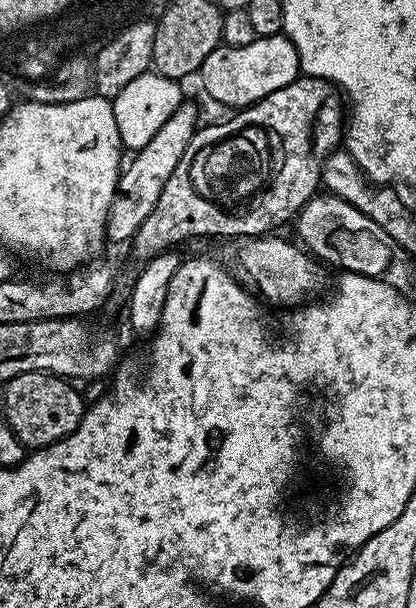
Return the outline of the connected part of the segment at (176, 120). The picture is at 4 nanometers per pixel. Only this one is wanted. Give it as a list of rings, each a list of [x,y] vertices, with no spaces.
[[[189,100],[182,101],[175,112],[171,112],[171,120],[155,132],[150,142],[142,150],[136,151],[133,158],[128,159],[127,165],[121,171],[121,179],[117,182],[117,191],[111,200],[109,209],[109,219],[105,221],[105,237],[110,243],[125,242],[128,243],[136,234],[137,229],[151,216],[151,211],[155,204],[159,204],[159,195],[163,193],[163,184],[171,180],[171,172],[175,172],[175,164],[187,152],[187,144],[191,144],[194,134],[199,129],[197,122],[197,106]]]

